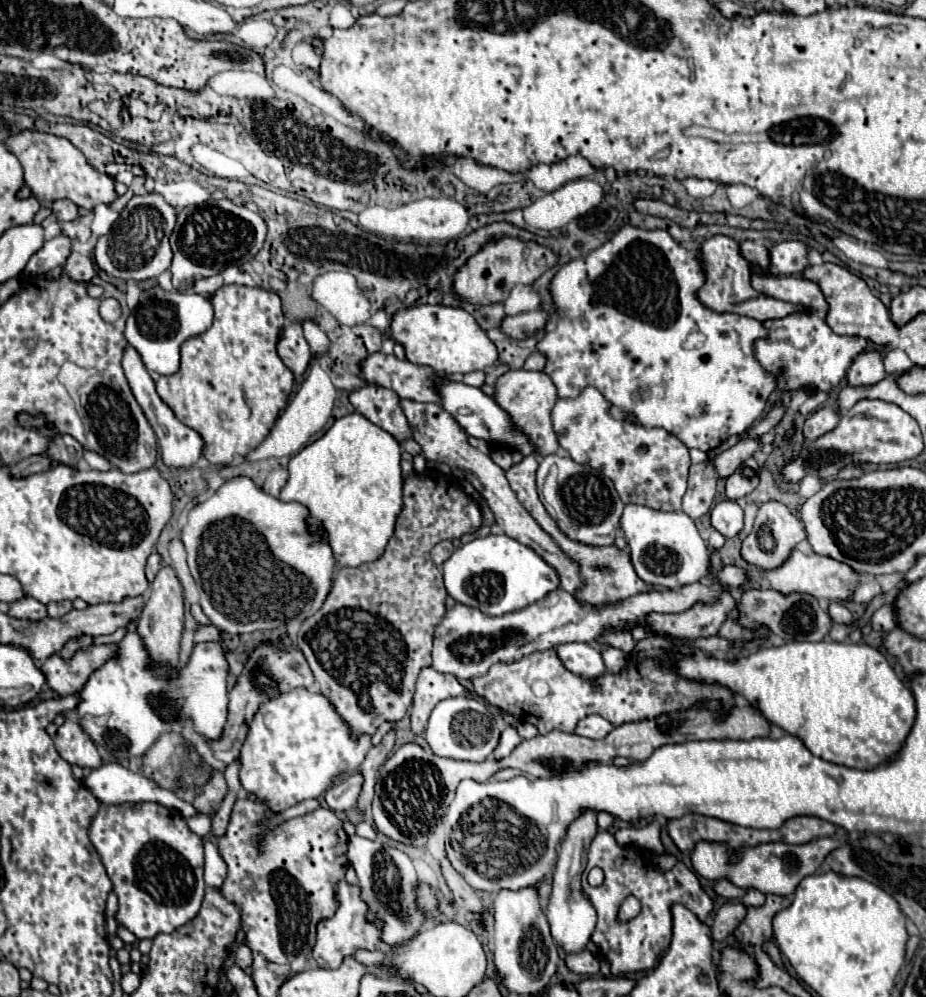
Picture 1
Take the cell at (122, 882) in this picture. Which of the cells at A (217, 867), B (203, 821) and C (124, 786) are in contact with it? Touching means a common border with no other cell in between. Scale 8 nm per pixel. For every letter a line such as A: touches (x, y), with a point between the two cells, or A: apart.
A: touches (203, 866)
B: touches (190, 829)
C: touches (146, 801)

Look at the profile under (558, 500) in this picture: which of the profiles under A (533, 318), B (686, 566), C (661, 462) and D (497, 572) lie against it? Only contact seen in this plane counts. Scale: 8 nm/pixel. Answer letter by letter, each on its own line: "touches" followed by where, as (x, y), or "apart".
A: apart
B: touches (620, 517)
C: touches (602, 473)
D: apart

